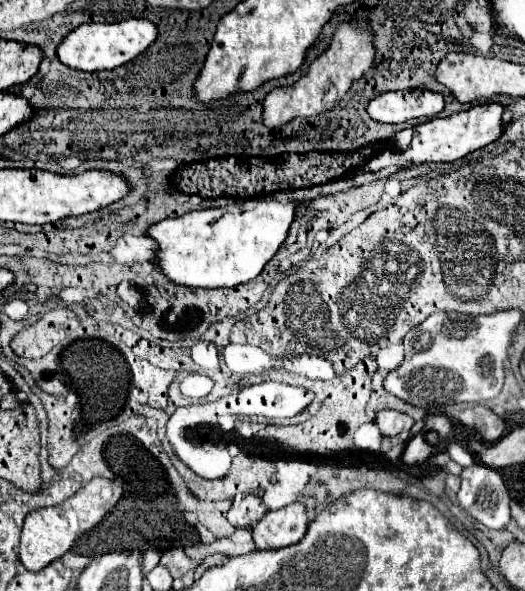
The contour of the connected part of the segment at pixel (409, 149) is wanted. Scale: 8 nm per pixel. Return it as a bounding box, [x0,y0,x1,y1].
[343,104,503,180]

